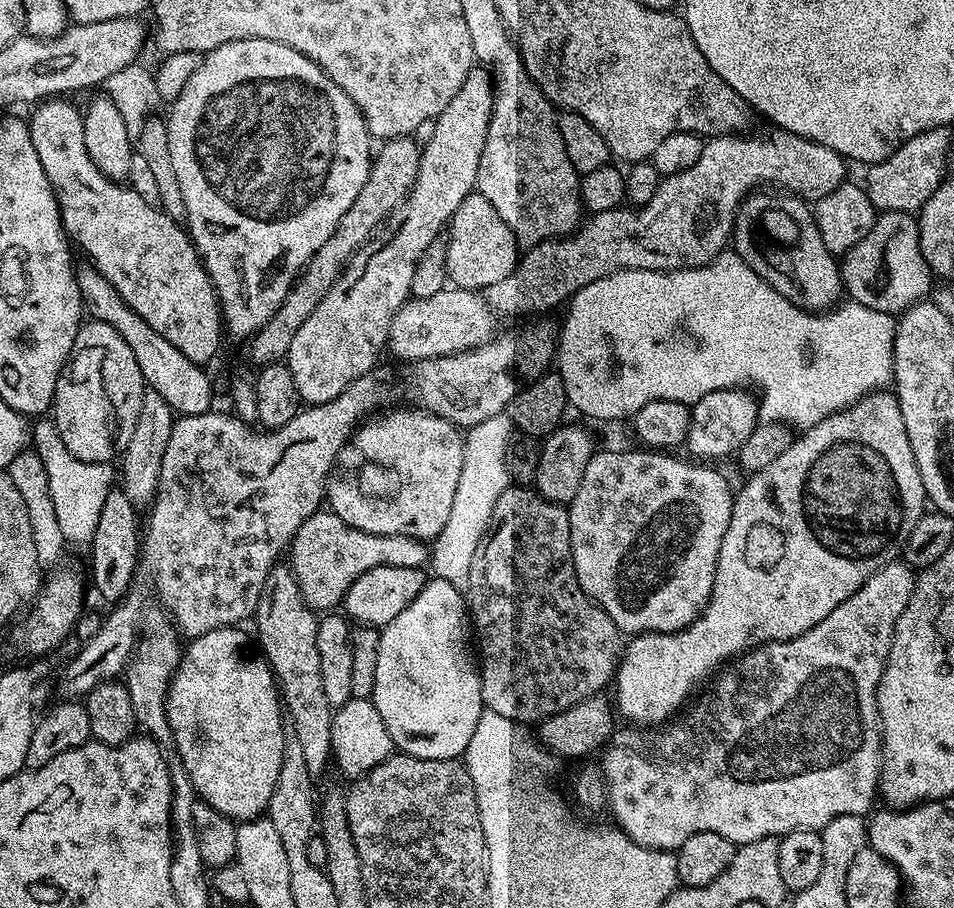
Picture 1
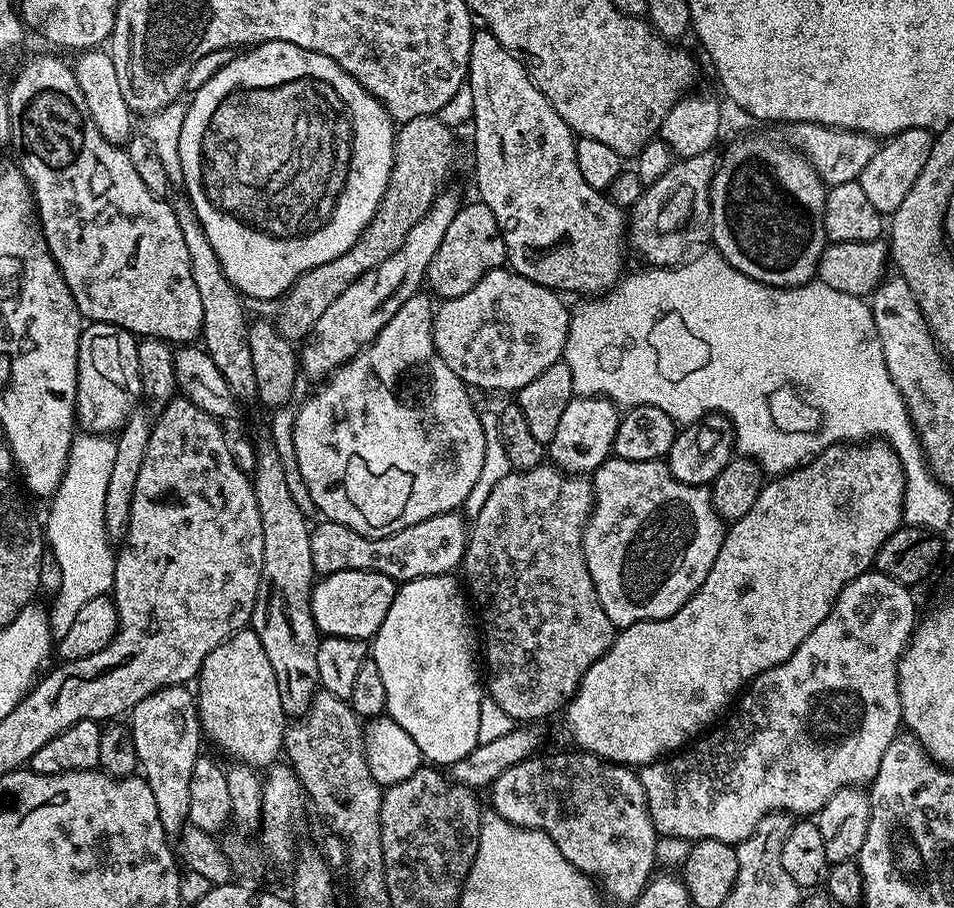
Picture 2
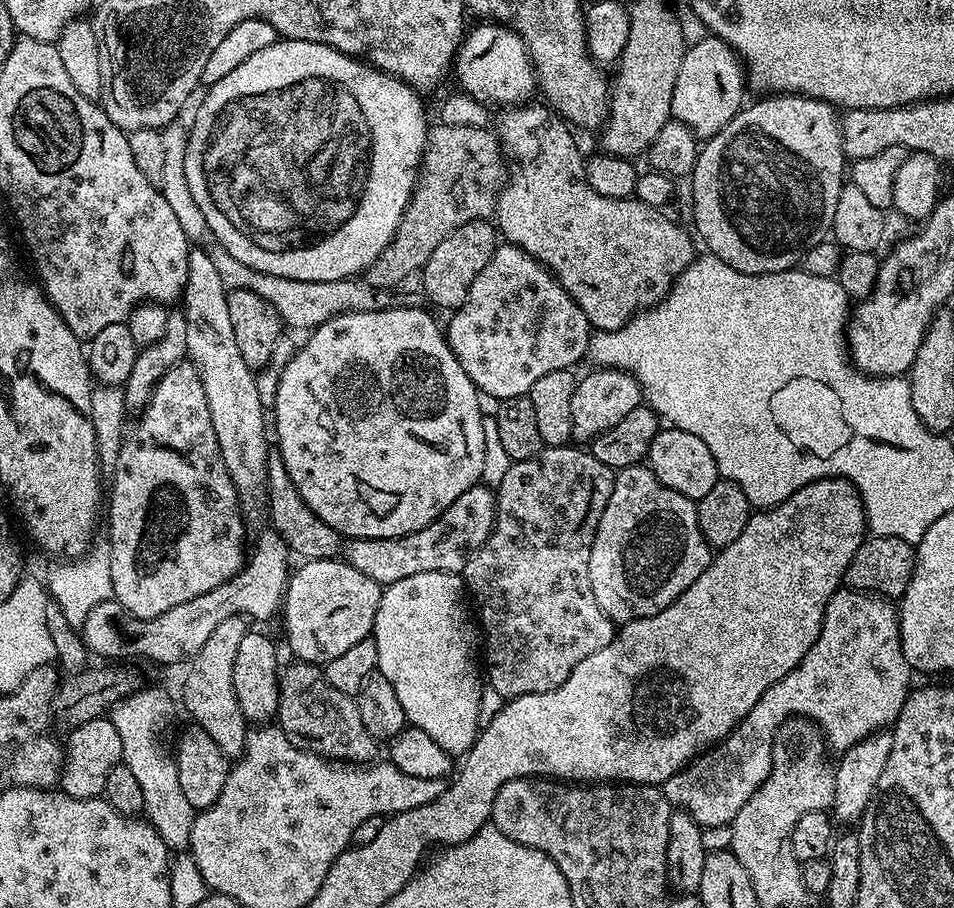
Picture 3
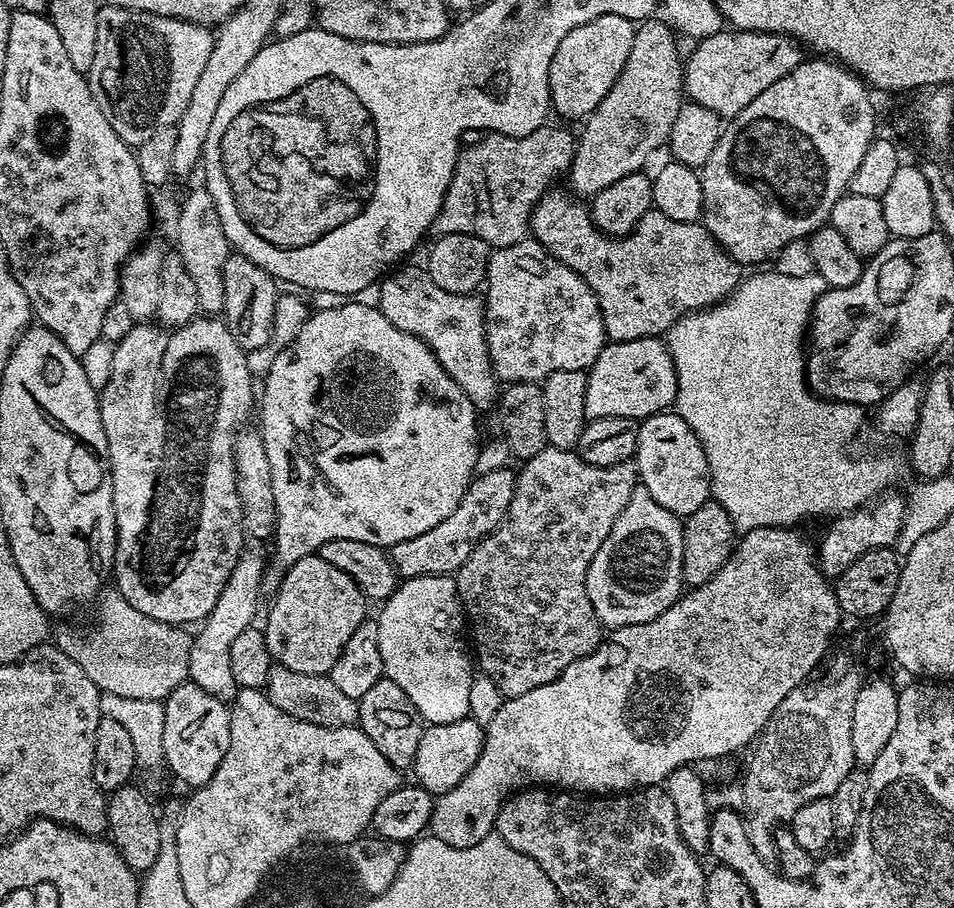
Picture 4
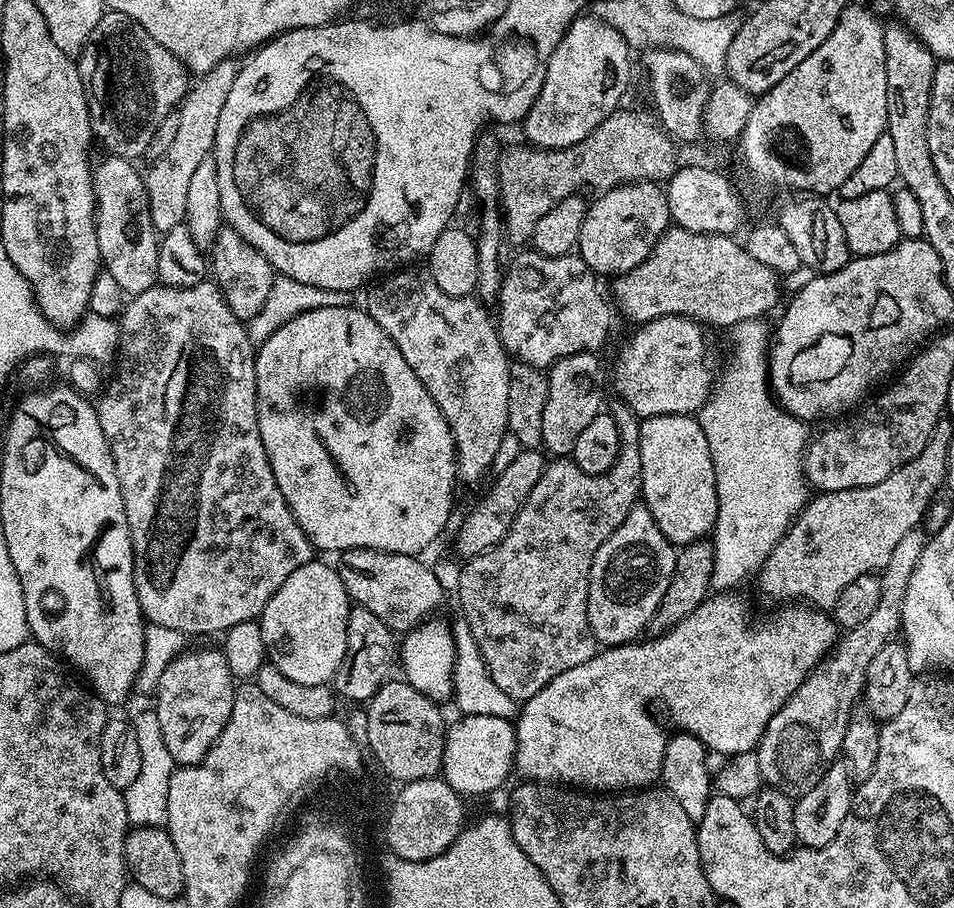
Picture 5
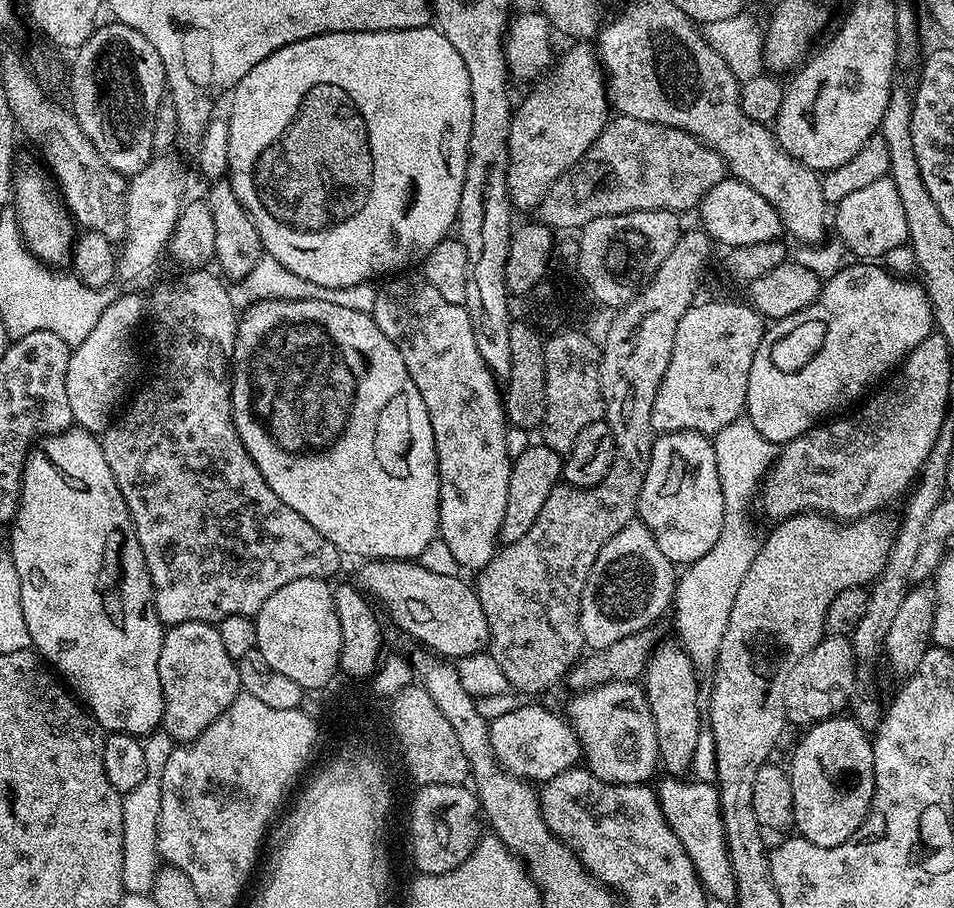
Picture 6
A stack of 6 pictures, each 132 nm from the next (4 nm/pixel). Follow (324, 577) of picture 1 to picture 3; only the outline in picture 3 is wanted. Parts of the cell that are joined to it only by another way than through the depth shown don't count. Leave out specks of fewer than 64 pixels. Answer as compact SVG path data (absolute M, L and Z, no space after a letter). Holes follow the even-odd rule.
M475 484L458 498L440 516L436 516L422 530L394 538L348 538L342 544L342 559L354 570L374 578L381 586L402 582L414 574L431 572L463 573L466 562L490 538L496 525L496 493L487 484Z

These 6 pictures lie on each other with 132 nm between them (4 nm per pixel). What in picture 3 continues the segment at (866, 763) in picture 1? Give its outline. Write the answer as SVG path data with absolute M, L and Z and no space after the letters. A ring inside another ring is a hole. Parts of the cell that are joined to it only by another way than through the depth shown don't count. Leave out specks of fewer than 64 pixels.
M841 587L826 606L822 630L816 644L810 646L806 658L802 658L802 662L798 662L798 666L790 670L786 678L774 682L774 686L770 686L770 690L766 690L766 694L754 702L754 710L746 714L744 721L726 739L712 745L707 752L672 775L662 785L664 797L673 809L690 814L690 818L705 830L720 828L723 824L724 827L731 825L738 810L750 802L754 790L758 790L758 786L762 786L770 774L772 739L782 722L791 720L793 716L811 720L824 733L829 749L833 753L842 754L868 736L895 724L913 687L912 676L914 669L906 662L906 654L902 654L897 605L891 599L871 592L855 592L853 588Z

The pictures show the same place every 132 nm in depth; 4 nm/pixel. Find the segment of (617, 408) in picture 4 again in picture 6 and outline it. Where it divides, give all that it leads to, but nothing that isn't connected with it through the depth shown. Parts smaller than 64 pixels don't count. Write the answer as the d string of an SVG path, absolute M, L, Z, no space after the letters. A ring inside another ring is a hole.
M712 300L709 304L693 303L692 307L682 314L682 320L678 322L678 330L674 333L674 350L670 354L670 366L666 366L666 374L662 378L662 386L658 386L658 394L654 398L654 414L650 414L652 428L657 434L666 432L702 432L715 434L721 432L726 426L733 424L735 420L741 419L746 408L746 390L750 382L750 366L754 363L754 354L762 342L766 331L766 321L751 304L736 300Z

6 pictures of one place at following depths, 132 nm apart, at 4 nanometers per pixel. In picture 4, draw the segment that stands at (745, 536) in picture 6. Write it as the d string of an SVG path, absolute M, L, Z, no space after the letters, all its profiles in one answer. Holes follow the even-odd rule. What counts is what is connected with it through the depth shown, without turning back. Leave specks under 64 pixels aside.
M756 270L753 276L745 275L737 284L735 290L731 292L725 300L721 300L719 304L711 304L709 308L701 308L699 312L688 312L678 322L674 322L674 326L668 329L666 333L666 343L668 346L668 353L672 355L674 362L674 370L676 371L676 402L674 410L686 422L686 426L690 426L690 430L694 430L694 434L698 438L698 442L702 442L702 450L706 450L706 462L708 463L708 477L712 480L712 491L710 493L711 499L718 501L726 510L726 514L730 514L730 522L736 527L737 533L743 534L754 530L755 528L791 528L799 525L799 520L808 520L811 516L824 516L827 512L831 514L843 514L852 512L855 508L865 507L877 499L881 494L887 493L888 488L900 476L900 460L896 456L891 456L888 452L863 452L859 448L860 431L864 428L864 412L865 409L858 404L847 404L841 400L825 400L815 395L808 386L806 379L806 333L810 328L810 317L812 315L812 307L816 304L818 298L826 291L824 279L816 275L815 271L810 270L806 274L802 274L802 278L789 278L786 274L778 274L774 270L768 272L760 272L764 270Z

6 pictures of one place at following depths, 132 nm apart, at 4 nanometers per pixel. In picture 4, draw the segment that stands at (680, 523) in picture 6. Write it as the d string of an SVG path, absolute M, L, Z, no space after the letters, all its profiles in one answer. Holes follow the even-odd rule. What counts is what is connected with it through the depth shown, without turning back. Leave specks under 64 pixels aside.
M675 410L656 412L639 421L638 446L634 463L639 483L650 490L658 506L666 506L676 516L686 518L710 499L712 480L708 477L706 450Z

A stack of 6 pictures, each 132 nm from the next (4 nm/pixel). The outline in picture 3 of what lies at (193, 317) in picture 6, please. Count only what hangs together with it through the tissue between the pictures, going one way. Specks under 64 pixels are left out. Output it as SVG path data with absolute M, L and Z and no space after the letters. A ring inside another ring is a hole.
M191 362L174 365L158 382L150 402L139 413L140 424L131 425L116 456L112 497L107 497L108 553L112 594L131 616L140 620L166 614L178 602L190 602L214 586L231 580L246 563L242 505L236 487L220 456L214 426L208 420L206 390Z

